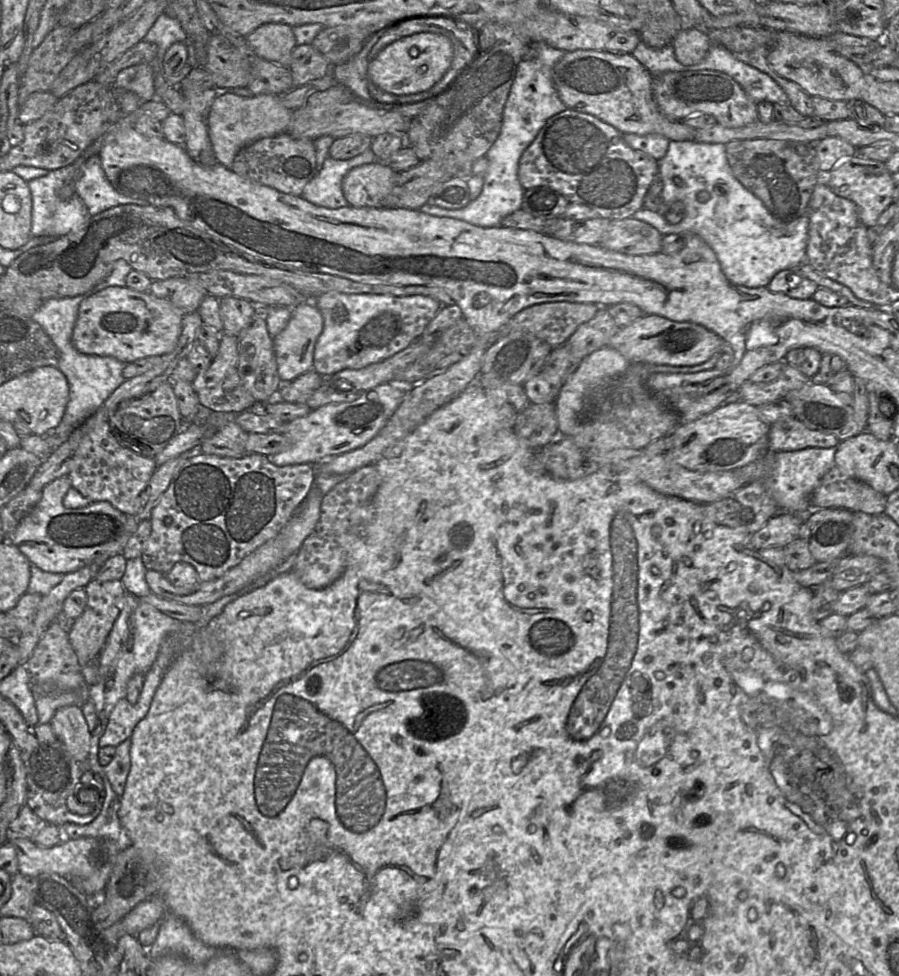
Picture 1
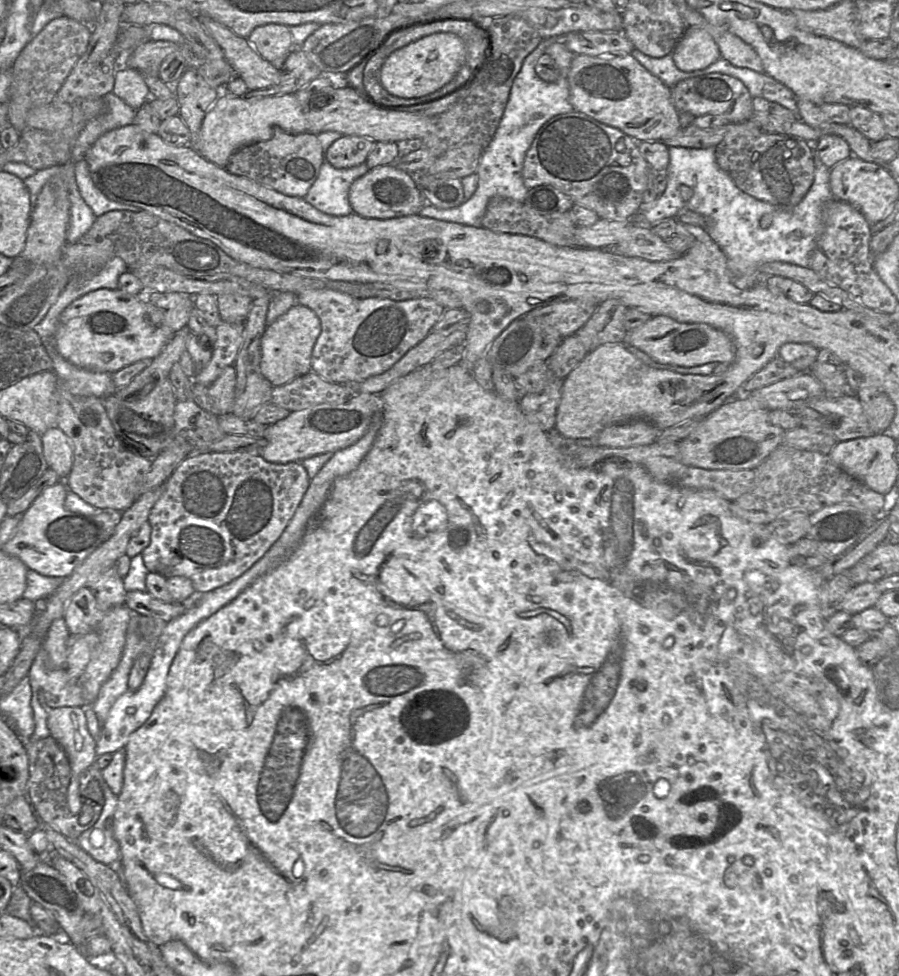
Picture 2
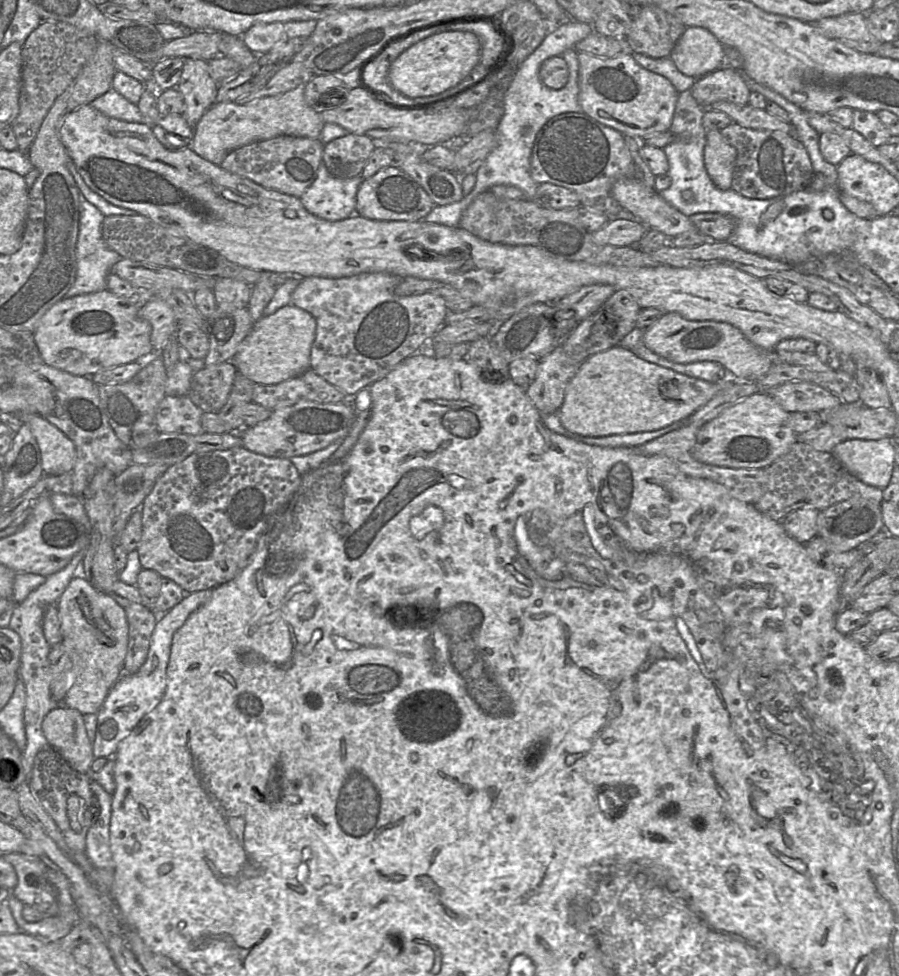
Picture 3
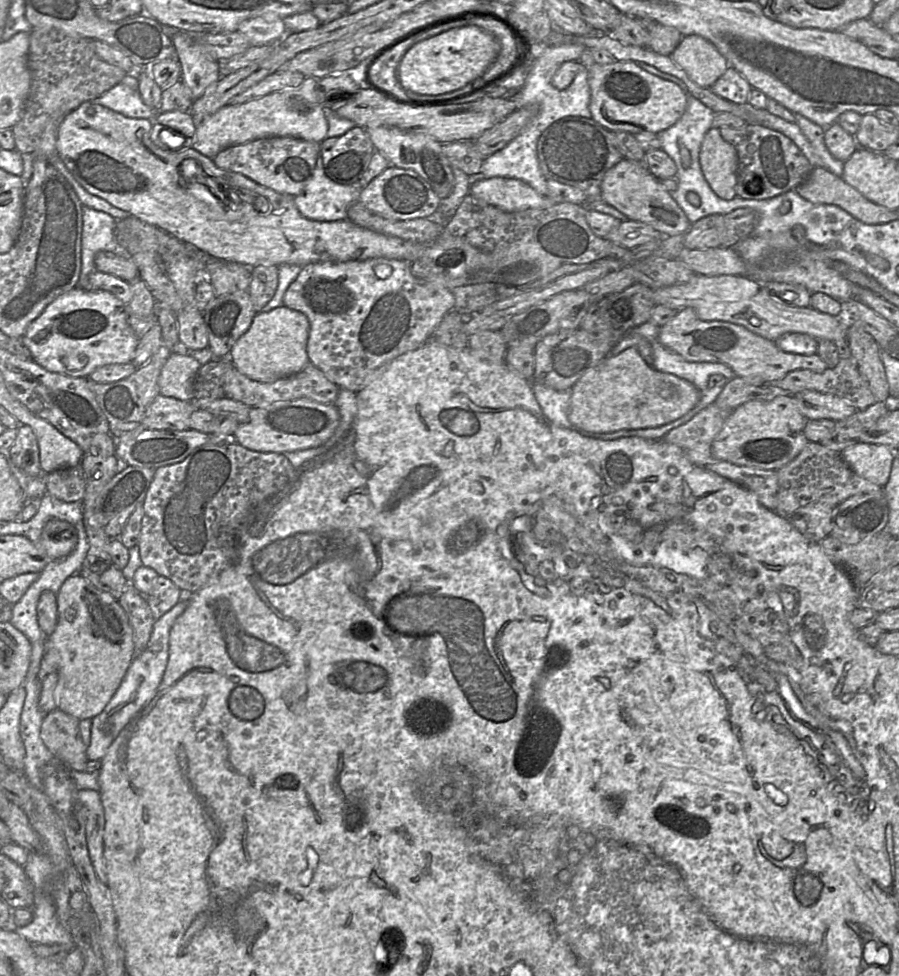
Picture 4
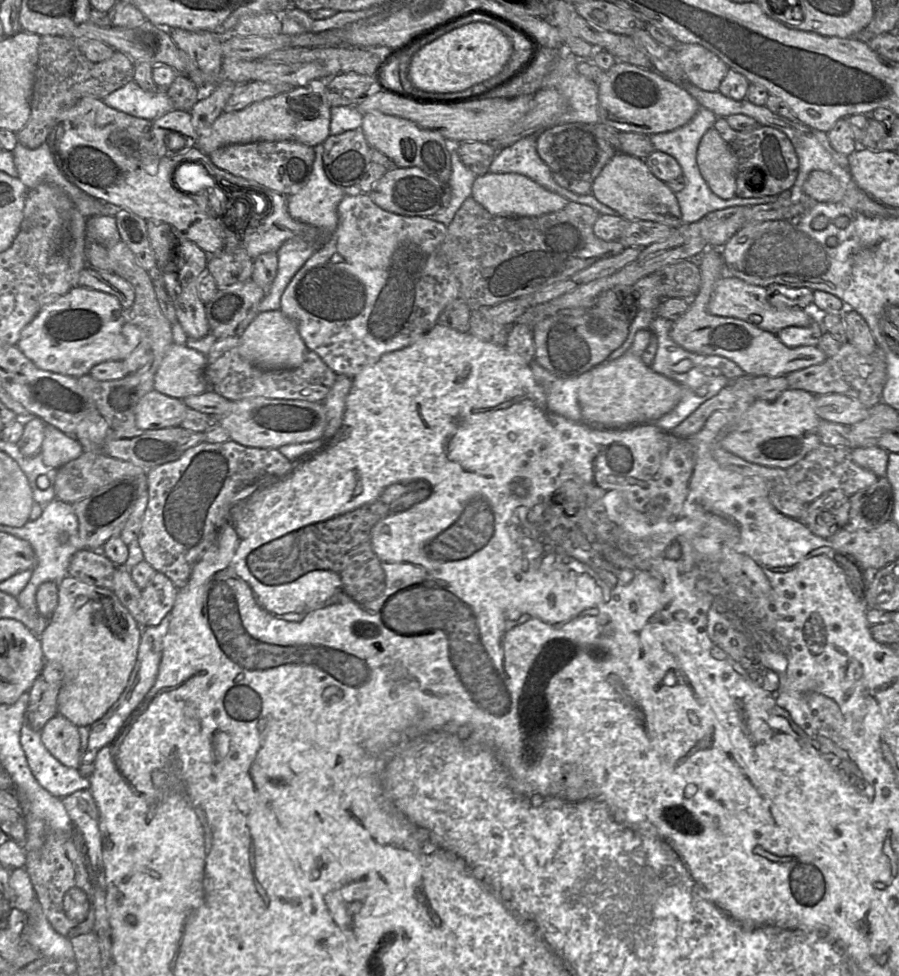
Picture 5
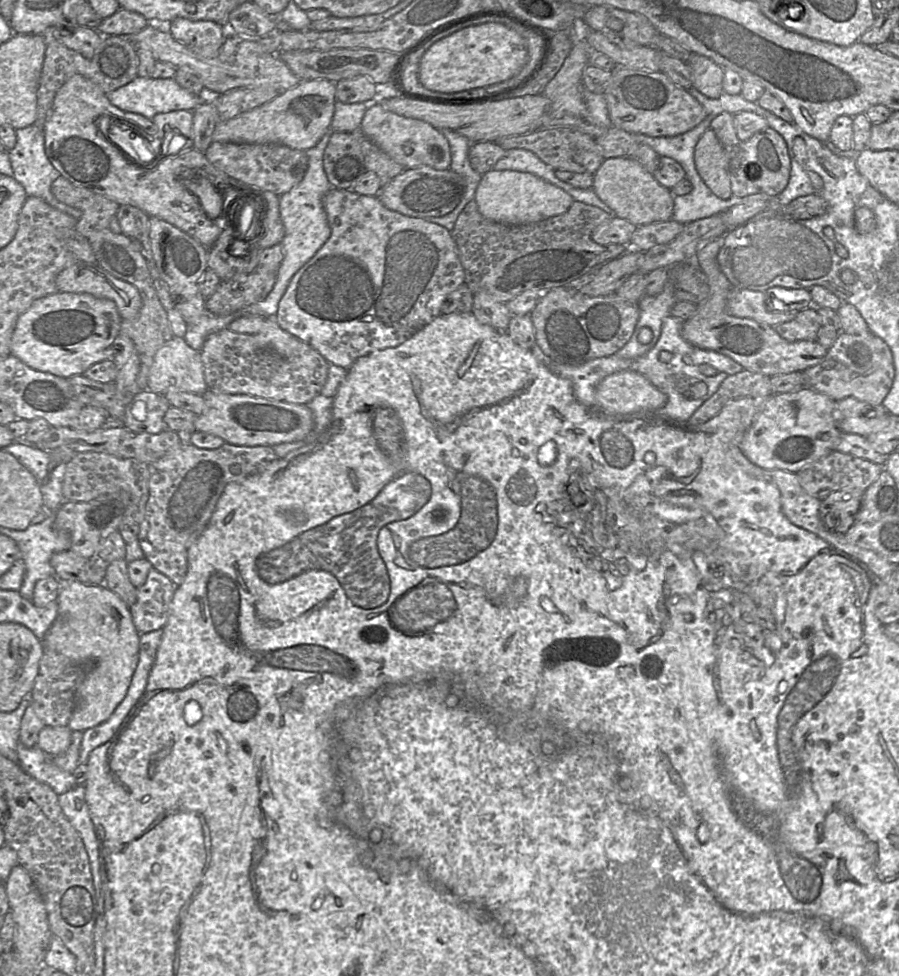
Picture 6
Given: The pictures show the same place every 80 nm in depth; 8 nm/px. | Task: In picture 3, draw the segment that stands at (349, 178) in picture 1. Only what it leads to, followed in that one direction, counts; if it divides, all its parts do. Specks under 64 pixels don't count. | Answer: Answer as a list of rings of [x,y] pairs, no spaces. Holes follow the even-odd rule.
[[[390,165],[362,181],[356,194],[355,214],[379,221],[420,221],[435,206],[416,181],[396,165]]]

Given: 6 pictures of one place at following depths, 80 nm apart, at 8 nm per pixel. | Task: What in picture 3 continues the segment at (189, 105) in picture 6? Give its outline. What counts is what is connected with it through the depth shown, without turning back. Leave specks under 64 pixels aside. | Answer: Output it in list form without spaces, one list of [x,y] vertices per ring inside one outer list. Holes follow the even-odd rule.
[[[113,88],[97,97],[90,105],[107,117],[126,122],[143,123],[138,106],[128,101]]]

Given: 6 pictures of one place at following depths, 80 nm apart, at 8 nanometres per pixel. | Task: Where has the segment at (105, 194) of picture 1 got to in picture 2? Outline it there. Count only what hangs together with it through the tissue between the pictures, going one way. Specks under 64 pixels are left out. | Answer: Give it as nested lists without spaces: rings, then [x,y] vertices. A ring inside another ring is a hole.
[[[85,159],[75,163],[75,177],[82,198],[92,209],[96,217],[113,210],[133,212],[141,210],[138,207],[109,199],[93,182],[88,163]]]

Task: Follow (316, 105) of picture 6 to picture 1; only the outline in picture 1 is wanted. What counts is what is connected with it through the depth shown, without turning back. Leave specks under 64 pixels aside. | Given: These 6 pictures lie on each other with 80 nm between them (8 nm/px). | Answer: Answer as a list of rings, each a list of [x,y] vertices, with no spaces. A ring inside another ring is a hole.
[[[224,93],[215,98],[208,115],[208,130],[212,148],[218,162],[230,169],[235,156],[245,146],[263,138],[286,133],[292,110],[286,108],[280,95],[260,94],[249,97]]]

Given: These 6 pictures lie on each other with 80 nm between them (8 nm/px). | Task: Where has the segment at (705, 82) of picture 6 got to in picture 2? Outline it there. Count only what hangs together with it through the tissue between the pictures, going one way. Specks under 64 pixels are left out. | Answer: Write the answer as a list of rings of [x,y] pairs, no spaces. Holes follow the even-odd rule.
[[[687,26],[672,51],[675,65],[684,72],[707,68],[720,57],[719,47],[703,28]]]

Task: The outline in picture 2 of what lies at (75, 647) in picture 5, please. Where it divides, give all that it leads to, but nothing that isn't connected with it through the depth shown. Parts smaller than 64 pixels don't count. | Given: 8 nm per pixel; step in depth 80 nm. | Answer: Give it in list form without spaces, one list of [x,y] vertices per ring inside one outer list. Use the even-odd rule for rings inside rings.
[[[89,587],[79,589],[67,601],[62,618],[70,634],[86,634],[94,631],[99,635],[98,645],[93,649],[90,661],[80,678],[86,706],[91,706],[94,703],[102,684],[109,678],[120,661],[131,611],[125,604],[115,606],[107,611],[100,610]]]

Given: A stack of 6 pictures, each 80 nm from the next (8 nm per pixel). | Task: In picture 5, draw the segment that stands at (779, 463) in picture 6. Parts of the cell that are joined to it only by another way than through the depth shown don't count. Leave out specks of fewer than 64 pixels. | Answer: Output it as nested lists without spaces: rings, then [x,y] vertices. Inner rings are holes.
[[[788,389],[774,401],[756,400],[745,412],[738,424],[719,439],[719,444],[725,451],[747,462],[786,470],[821,444],[818,434],[821,418],[814,411],[814,399],[815,395],[805,390]]]

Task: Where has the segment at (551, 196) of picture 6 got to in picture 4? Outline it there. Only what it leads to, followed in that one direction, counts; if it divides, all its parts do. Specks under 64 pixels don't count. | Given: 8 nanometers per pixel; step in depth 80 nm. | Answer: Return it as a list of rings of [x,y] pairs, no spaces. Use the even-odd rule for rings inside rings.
[[[513,178],[477,180],[470,186],[470,194],[506,212],[546,209],[554,205],[549,197],[540,195],[525,182]]]

